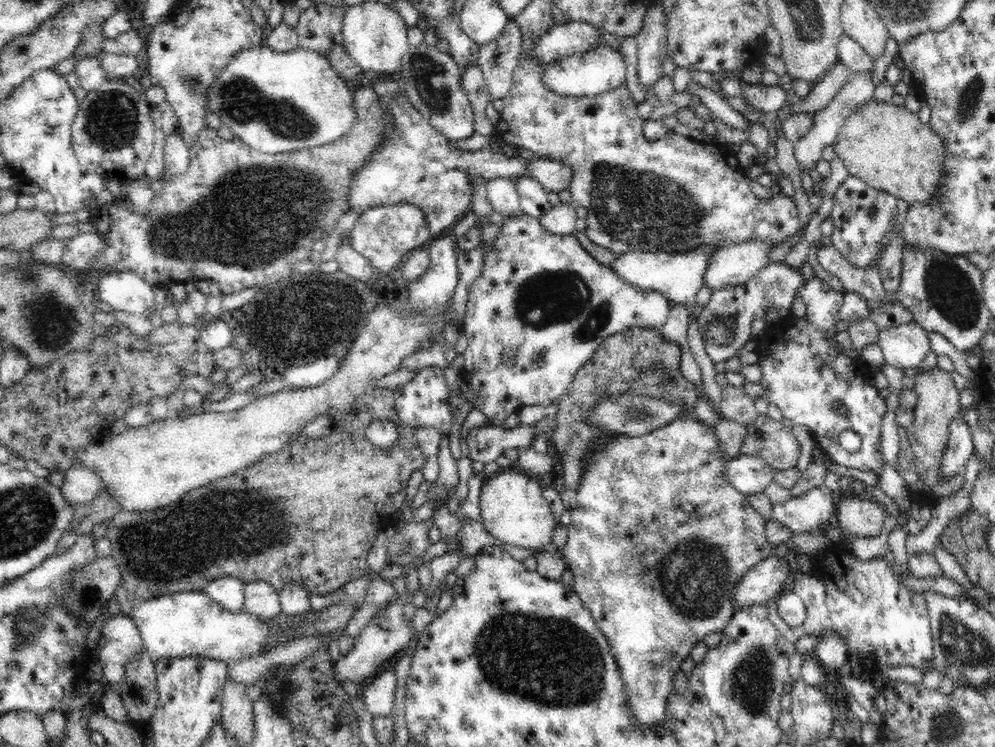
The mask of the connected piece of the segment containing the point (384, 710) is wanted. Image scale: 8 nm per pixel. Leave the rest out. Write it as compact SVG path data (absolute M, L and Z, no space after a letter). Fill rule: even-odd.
M389 668L381 672L366 688L360 690L360 697L363 699L367 711L372 718L388 716L394 708L396 694L396 671Z

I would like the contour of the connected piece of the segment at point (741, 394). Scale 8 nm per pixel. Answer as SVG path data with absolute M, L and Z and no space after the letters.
M726 385L722 388L722 401L719 408L724 418L748 425L758 418L759 413L755 408L755 400L750 398L742 387Z

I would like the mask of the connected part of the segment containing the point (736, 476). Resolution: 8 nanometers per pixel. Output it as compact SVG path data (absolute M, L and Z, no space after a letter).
M738 455L730 459L725 474L731 486L747 495L763 492L775 482L775 471L759 456Z

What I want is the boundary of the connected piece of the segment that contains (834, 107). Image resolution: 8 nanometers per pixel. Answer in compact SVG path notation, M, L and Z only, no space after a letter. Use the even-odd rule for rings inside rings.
M852 73L848 76L846 84L840 88L826 105L826 108L814 114L814 124L808 128L804 136L801 136L794 143L794 154L800 166L800 173L815 170L816 162L822 158L822 149L835 142L835 138L838 136L838 132L840 132L850 112L856 110L858 106L862 106L864 102L868 102L872 97L874 88L872 75L868 75L868 73Z

